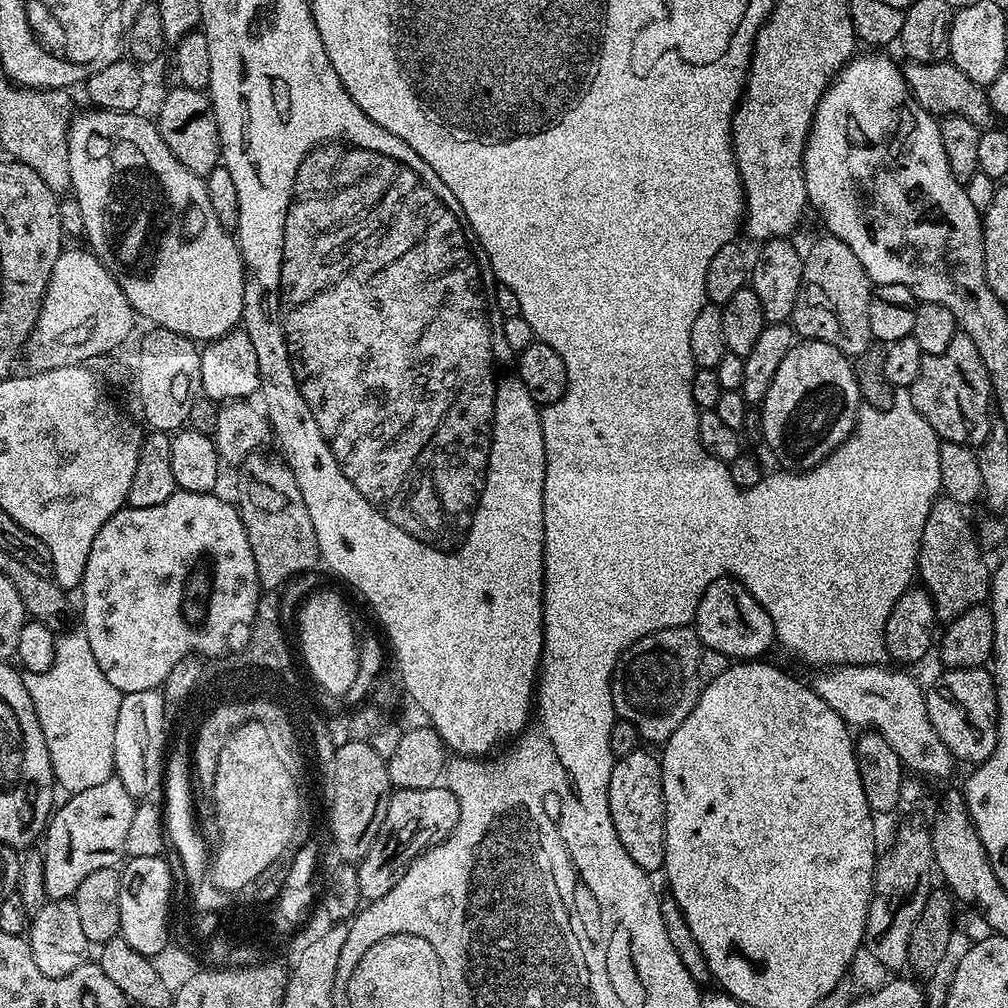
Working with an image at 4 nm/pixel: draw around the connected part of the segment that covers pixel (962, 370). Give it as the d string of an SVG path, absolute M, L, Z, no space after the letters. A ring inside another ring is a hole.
M957 334L942 354L922 358L922 370L914 378L911 389L912 405L930 422L941 441L949 440L969 446L979 446L990 434L993 413L988 413L988 403L993 403L992 380L988 377L982 354L970 337Z

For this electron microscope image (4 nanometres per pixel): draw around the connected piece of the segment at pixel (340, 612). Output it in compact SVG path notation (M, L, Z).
M316 592L300 608L300 652L304 655L304 664L312 675L312 680L324 692L332 696L347 697L354 678L358 678L360 665L360 645L356 628L352 625L352 616L344 605L344 600L336 592Z

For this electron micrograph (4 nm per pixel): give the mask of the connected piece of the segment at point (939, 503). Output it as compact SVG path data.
M941 495L932 503L920 539L920 557L916 559L919 583L932 595L936 618L949 622L976 605L983 605L990 596L990 564L980 557L976 532L968 521L965 505Z

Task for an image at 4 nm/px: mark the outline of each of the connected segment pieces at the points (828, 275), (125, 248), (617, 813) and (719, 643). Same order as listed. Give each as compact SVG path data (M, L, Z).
M824 234L803 253L802 282L798 302L794 302L791 325L797 337L817 340L834 346L849 358L862 355L873 347L870 330L870 298L874 291L872 279L866 274L862 262L836 236Z
M93 107L92 112L81 111L72 121L68 130L68 153L70 154L70 176L72 178L71 195L75 197L81 207L81 216L84 219L83 235L88 235L87 247L96 257L105 264L113 276L119 280L126 298L130 302L133 313L137 317L145 316L149 325L174 330L183 336L197 342L211 342L227 332L233 331L241 323L244 314L244 281L246 269L244 259L240 253L237 237L229 229L218 222L218 214L214 214L214 206L210 206L208 185L201 177L196 176L166 146L160 137L160 129L155 123L143 120L136 112L111 112L105 108Z
M637 750L619 757L612 765L608 797L610 818L626 854L643 872L659 873L664 866L666 854L666 826L664 825L664 787L659 759L645 750Z
M730 576L718 578L706 586L698 602L694 627L705 649L713 648L724 656L732 656L728 658L736 662L752 662L763 657L760 655L776 640L776 627L770 614L766 614L764 607L745 590L739 580Z

